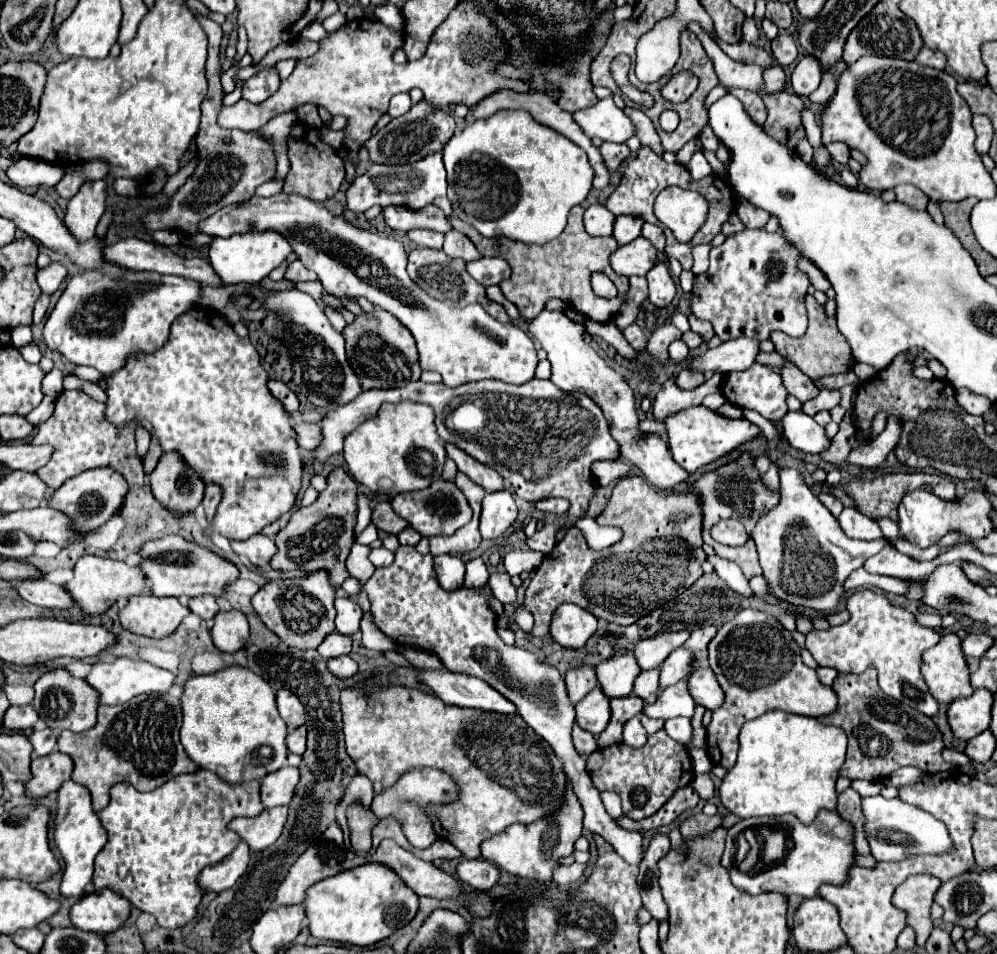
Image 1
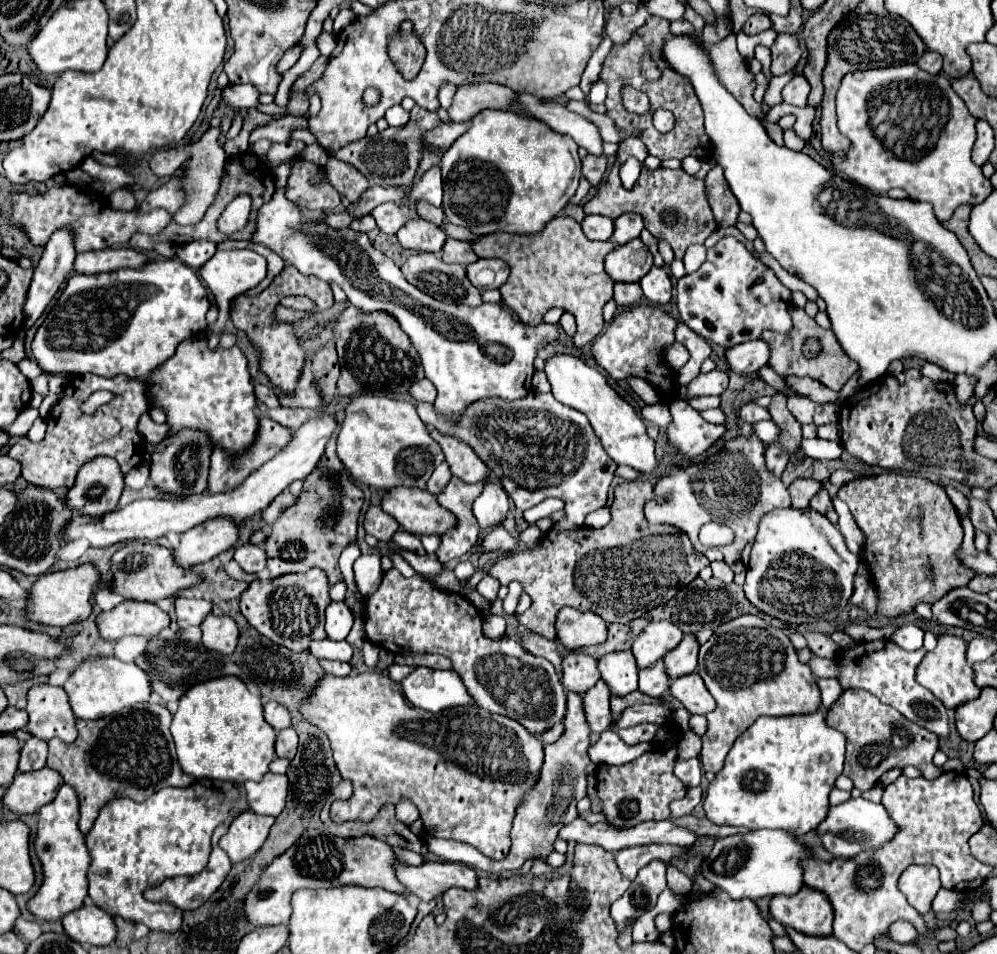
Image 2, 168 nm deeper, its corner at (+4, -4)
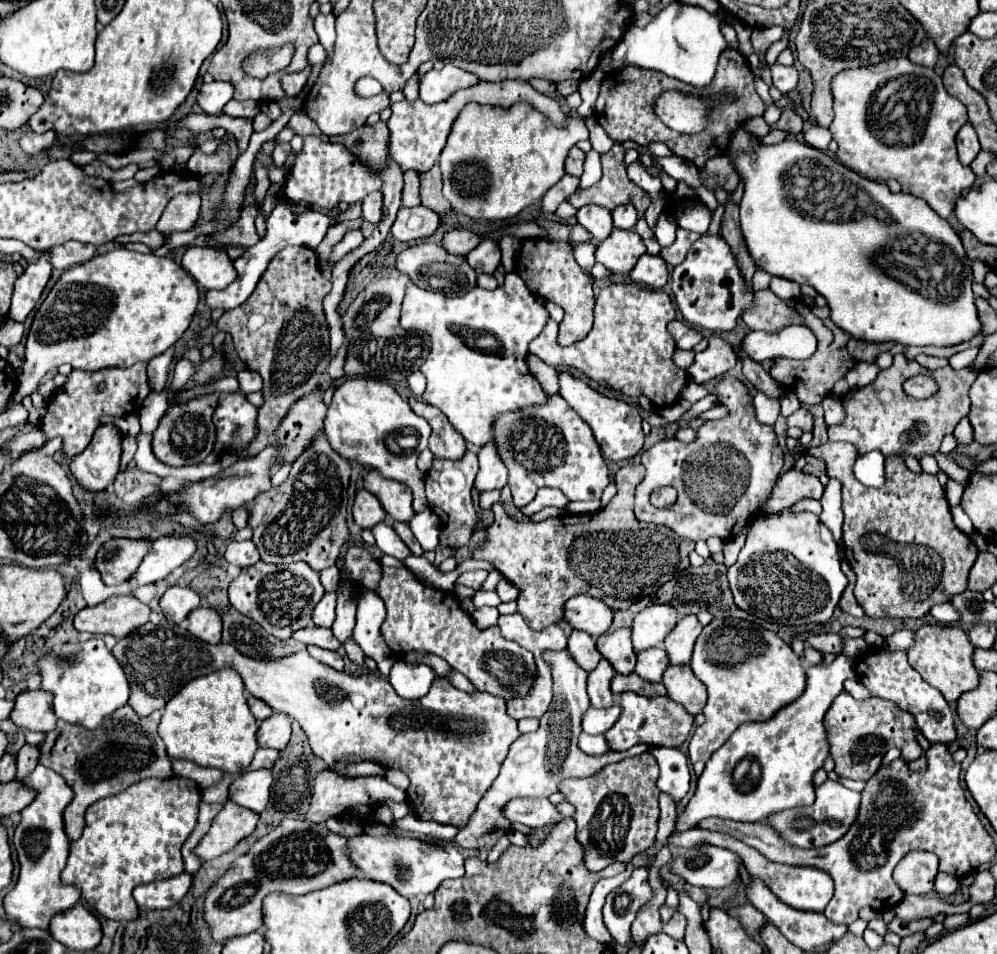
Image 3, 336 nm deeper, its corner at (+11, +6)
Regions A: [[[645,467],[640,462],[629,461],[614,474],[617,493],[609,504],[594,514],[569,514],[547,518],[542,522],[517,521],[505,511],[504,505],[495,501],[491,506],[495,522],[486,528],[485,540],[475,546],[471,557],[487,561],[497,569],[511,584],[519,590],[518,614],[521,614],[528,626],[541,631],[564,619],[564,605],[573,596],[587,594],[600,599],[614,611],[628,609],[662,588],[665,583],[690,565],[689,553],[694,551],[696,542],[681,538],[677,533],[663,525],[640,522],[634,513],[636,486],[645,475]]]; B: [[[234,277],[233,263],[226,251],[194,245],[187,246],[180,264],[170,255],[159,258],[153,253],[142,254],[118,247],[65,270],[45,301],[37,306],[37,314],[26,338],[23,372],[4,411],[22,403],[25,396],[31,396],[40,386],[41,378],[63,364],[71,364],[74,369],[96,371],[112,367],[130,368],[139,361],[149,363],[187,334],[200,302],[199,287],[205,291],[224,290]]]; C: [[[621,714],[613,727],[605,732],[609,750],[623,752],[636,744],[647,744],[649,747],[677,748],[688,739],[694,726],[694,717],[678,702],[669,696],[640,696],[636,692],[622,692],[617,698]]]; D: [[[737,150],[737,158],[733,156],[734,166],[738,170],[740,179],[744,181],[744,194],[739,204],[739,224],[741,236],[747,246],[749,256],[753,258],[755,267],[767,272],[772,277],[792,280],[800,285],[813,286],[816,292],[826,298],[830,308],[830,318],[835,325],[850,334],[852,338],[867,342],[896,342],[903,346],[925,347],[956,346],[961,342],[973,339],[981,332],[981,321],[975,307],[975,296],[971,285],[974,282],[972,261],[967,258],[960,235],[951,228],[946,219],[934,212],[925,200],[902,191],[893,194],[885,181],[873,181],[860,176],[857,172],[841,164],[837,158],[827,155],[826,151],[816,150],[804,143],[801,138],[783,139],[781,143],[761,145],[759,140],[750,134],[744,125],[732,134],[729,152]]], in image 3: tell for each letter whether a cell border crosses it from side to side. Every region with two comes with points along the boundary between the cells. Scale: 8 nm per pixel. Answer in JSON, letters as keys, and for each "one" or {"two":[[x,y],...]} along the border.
{"A":"one","B":{"two":[[180,264],[189,276],[198,287]]},"C":"one","D":"one"}

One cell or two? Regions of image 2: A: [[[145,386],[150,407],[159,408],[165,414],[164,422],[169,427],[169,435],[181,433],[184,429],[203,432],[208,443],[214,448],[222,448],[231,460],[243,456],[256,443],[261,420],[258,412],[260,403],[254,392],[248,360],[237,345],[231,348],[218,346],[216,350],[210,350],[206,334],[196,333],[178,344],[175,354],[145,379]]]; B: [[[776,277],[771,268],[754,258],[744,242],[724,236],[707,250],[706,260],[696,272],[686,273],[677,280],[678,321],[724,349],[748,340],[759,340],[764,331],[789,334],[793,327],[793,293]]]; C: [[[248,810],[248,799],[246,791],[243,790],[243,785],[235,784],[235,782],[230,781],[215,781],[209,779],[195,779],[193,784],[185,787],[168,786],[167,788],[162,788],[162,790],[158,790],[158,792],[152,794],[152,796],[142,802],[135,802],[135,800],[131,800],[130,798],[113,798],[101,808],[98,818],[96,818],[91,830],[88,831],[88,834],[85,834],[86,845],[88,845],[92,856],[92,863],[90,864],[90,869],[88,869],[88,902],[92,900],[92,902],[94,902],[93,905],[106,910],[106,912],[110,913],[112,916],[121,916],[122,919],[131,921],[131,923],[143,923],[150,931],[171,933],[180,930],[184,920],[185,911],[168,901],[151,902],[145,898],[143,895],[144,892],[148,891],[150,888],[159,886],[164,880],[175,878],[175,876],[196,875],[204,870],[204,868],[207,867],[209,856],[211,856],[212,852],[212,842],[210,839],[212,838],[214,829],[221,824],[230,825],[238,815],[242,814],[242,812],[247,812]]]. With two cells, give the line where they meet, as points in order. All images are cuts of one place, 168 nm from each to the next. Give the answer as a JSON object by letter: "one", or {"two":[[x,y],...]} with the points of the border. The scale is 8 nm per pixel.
{"A":"one","B":"one","C":"one"}

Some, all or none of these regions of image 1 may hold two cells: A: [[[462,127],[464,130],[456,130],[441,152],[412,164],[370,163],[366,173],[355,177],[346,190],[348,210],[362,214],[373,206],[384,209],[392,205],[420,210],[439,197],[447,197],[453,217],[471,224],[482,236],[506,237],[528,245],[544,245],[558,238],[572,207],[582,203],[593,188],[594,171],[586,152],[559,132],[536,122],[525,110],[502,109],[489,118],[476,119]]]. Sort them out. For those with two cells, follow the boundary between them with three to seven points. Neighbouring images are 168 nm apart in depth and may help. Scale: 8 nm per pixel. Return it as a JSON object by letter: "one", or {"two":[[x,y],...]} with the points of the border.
{"A":{"two":[[442,152],[442,163],[446,172],[447,196]]}}

